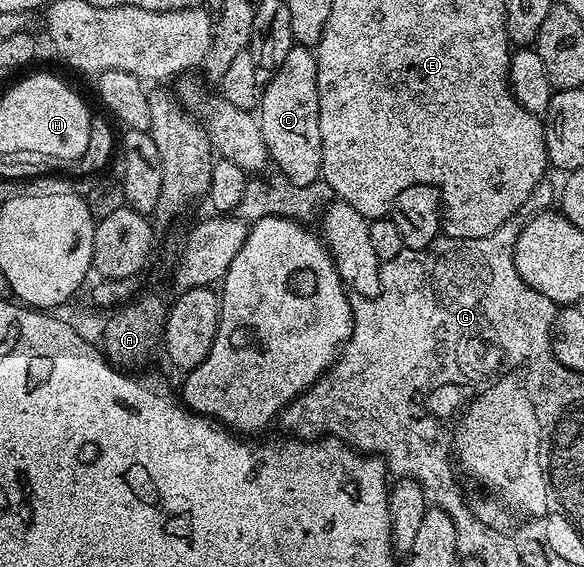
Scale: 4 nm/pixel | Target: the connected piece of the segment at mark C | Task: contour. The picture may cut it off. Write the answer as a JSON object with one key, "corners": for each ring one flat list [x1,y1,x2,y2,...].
{"corners":[[292,45,289,55,285,55,285,63,270,74,271,81,262,86,257,120,261,127,261,135,265,139,267,156,272,166,276,165,283,174,282,180,297,187,305,187,320,180,323,172,321,163,321,127,319,126,319,96,317,95,317,63,314,52,306,45]]}

